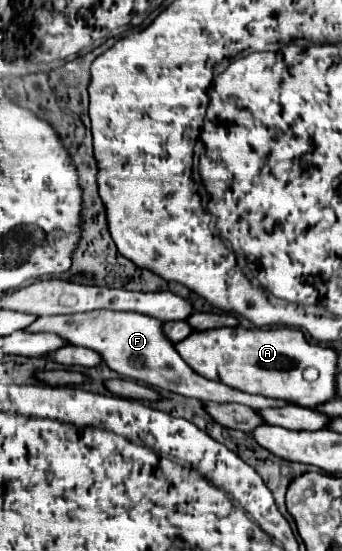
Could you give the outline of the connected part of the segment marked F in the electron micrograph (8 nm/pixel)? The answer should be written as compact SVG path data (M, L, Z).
M92 310L84 314L68 314L68 316L42 316L38 318L28 332L54 332L58 336L64 336L74 346L84 346L90 350L96 350L104 362L118 372L124 378L138 380L146 386L156 386L174 394L192 396L202 402L236 402L250 406L254 410L264 408L282 408L286 402L272 400L264 396L252 396L240 390L234 390L222 382L206 380L204 376L196 374L176 352L174 344L164 334L164 322L154 320L144 314L136 312L114 312L114 310Z

